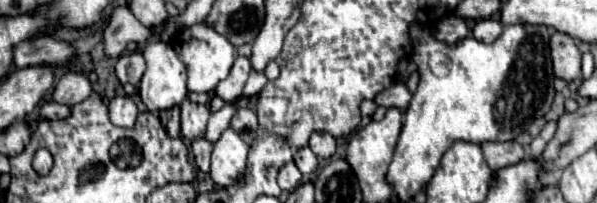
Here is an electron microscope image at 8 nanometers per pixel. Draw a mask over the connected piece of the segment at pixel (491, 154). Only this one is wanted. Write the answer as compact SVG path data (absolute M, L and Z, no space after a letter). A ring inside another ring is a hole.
M483 142L481 144L483 156L491 170L499 170L501 166L511 166L513 162L519 162L525 158L525 150L519 142Z

